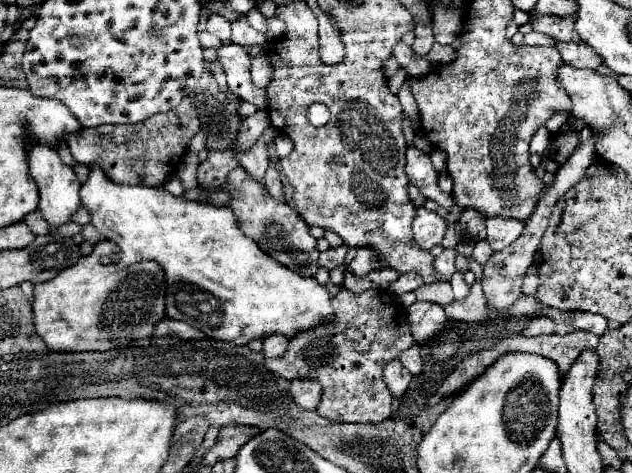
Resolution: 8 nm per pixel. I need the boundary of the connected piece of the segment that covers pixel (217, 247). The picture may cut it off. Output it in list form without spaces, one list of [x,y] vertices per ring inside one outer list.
[[[90,167],[88,181],[80,189],[82,207],[90,209],[92,225],[120,247],[118,267],[136,261],[156,261],[166,273],[166,317],[184,321],[212,339],[224,339],[236,345],[248,345],[252,339],[284,335],[292,339],[300,331],[310,331],[322,323],[334,321],[330,293],[314,277],[302,277],[292,269],[268,257],[252,239],[242,235],[236,217],[228,207],[186,201],[158,187],[132,187],[112,183],[100,167]]]

